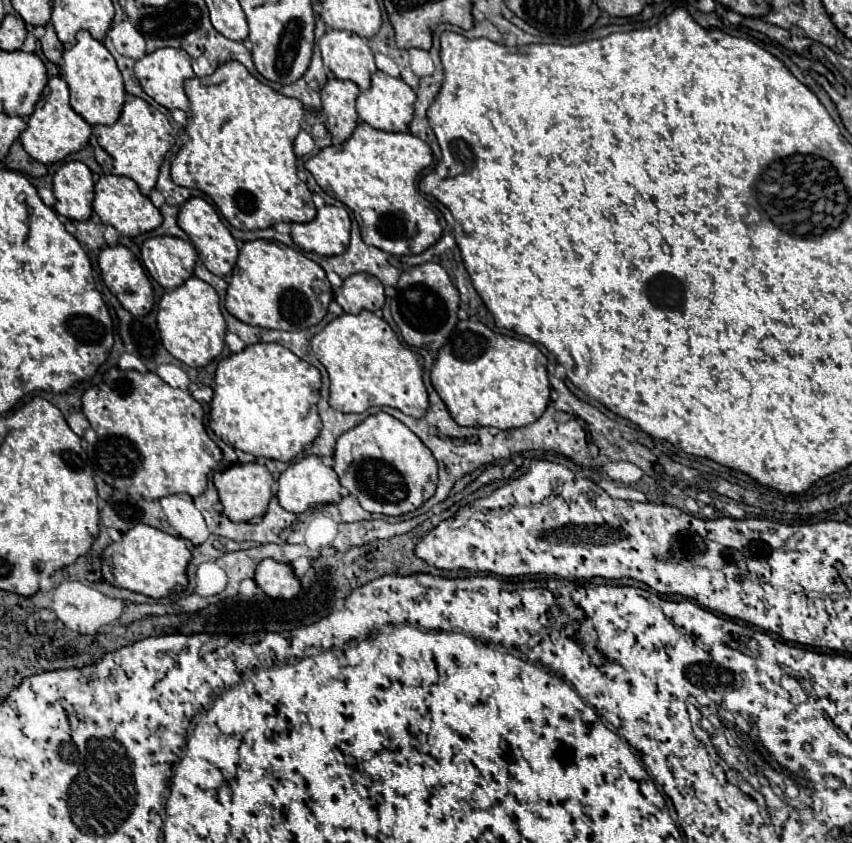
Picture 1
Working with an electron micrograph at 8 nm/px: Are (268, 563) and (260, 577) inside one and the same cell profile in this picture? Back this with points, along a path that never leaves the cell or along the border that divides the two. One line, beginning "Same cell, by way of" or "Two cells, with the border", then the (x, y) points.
Same cell, by way of (264, 570)

